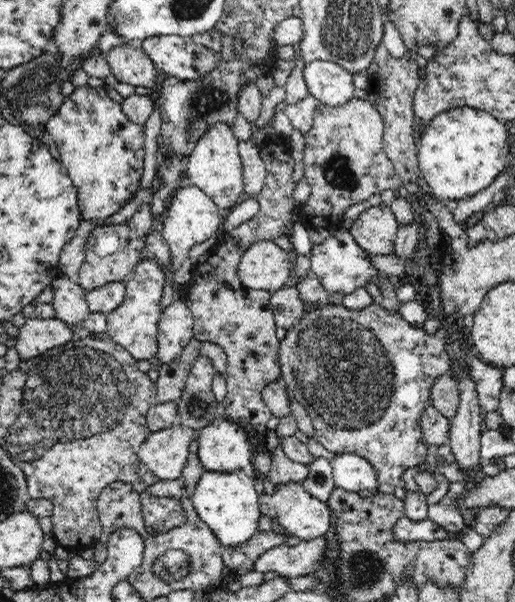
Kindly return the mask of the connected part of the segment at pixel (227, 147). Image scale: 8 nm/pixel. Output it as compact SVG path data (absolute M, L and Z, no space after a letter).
M216 123L197 142L193 153L185 161L185 175L190 185L203 190L217 205L224 216L241 201L244 193L242 165L237 138L227 124Z

